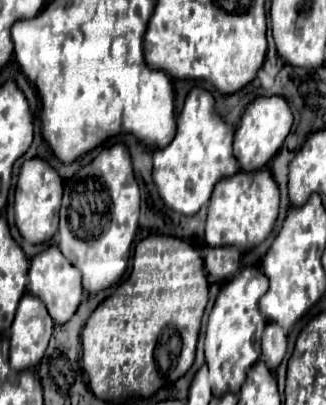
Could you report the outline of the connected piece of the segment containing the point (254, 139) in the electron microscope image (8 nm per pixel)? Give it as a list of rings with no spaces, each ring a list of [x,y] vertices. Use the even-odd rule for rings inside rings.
[[[257,96],[245,108],[233,140],[233,154],[237,156],[241,170],[253,172],[253,168],[265,168],[283,146],[283,140],[289,134],[291,124],[293,124],[293,114],[283,96]]]

